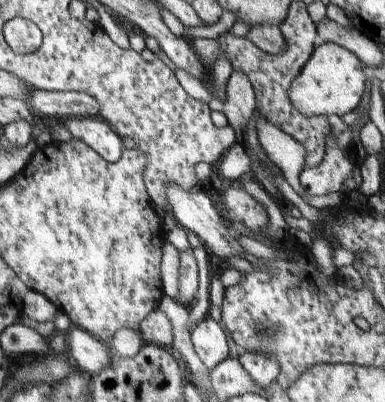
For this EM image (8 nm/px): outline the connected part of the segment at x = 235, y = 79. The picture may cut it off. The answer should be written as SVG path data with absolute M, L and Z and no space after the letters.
M233 69L226 85L226 100L223 101L221 113L228 119L228 124L236 128L237 143L245 151L245 131L249 129L255 108L256 97L249 77L243 71Z

